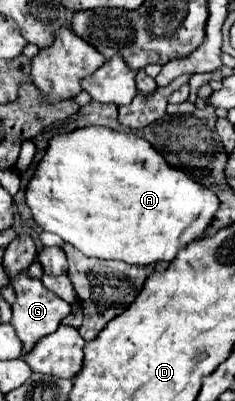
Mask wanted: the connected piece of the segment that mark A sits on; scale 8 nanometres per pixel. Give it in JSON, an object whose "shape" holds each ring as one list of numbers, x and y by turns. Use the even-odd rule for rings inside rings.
{"shape":[[84,126,50,140,44,158,26,186,26,206,42,230,58,234,86,256,124,260,128,264,156,264,174,260,186,242,206,232,218,210,218,198,182,170,166,164,144,138,104,126]]}

